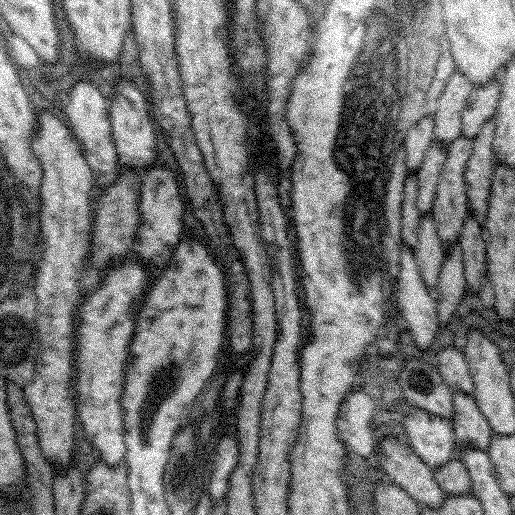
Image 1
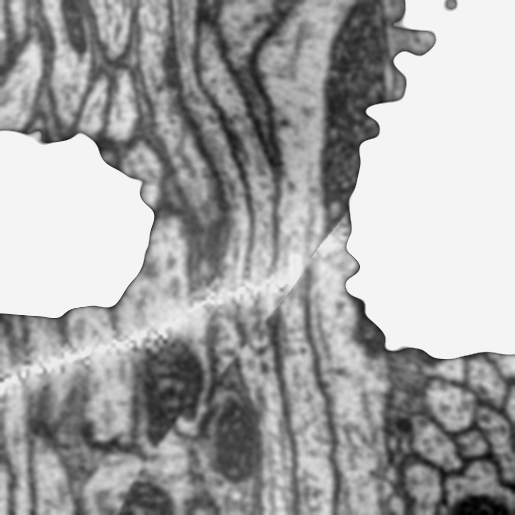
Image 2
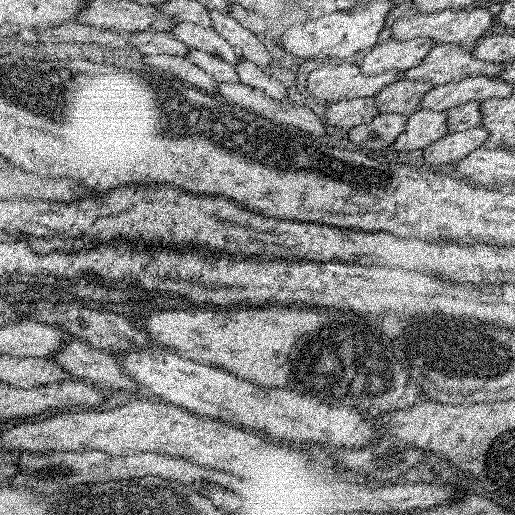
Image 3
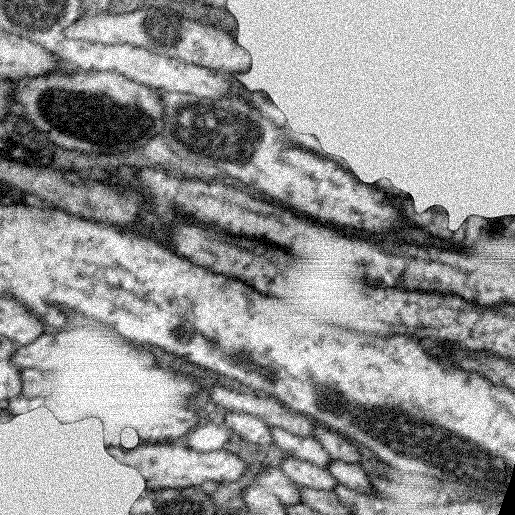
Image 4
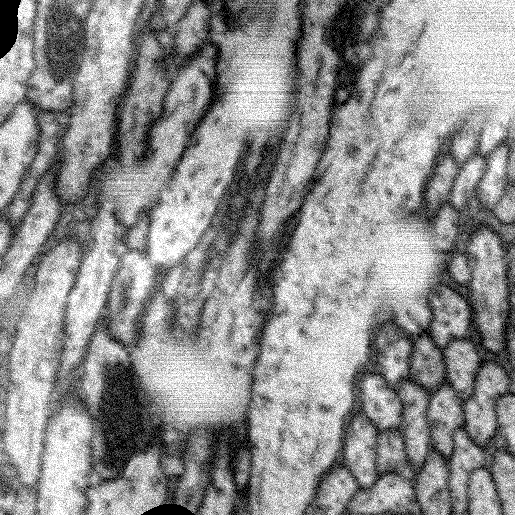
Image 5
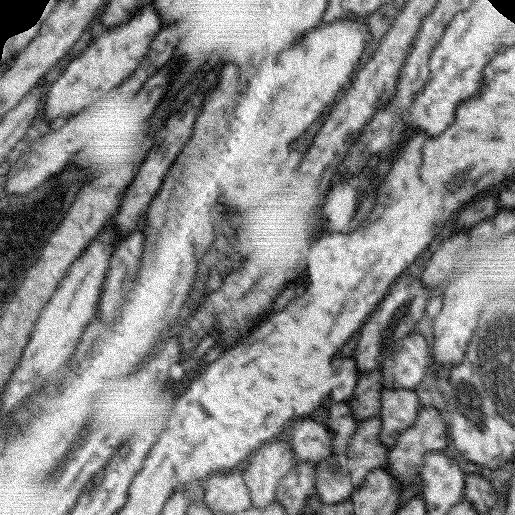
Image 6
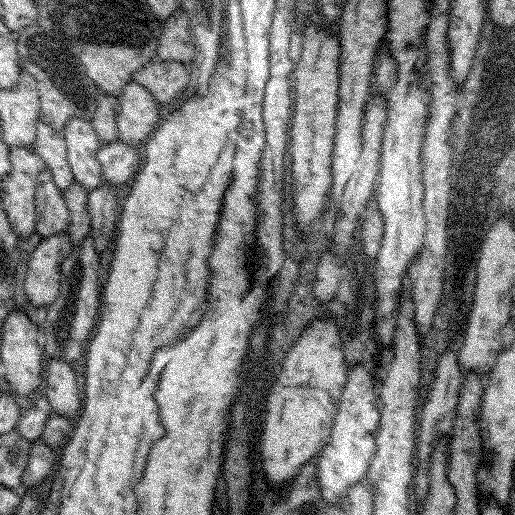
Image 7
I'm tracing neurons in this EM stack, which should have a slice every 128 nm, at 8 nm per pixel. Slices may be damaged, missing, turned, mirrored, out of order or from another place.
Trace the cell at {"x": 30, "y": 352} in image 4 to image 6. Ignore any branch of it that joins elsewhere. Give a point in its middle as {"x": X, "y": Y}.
{"x": 272, "y": 462}

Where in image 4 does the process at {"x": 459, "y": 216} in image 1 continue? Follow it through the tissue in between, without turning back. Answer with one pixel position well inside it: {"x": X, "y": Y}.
{"x": 325, "y": 502}

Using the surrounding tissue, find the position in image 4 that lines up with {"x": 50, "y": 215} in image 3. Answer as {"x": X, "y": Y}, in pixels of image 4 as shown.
{"x": 464, "y": 323}

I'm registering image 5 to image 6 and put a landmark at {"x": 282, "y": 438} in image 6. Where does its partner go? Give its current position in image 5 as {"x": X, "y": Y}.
{"x": 357, "y": 396}

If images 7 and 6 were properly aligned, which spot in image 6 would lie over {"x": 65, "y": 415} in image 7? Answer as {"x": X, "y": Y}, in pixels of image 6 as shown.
{"x": 479, "y": 200}

